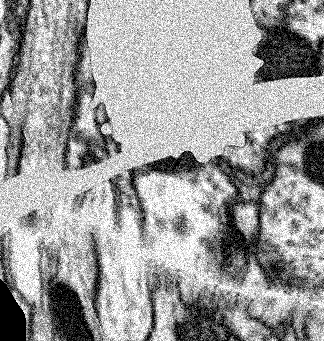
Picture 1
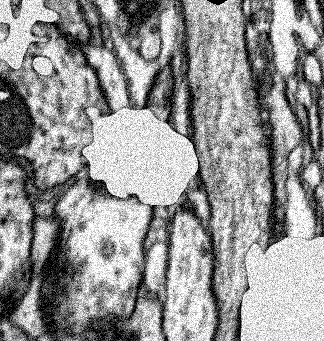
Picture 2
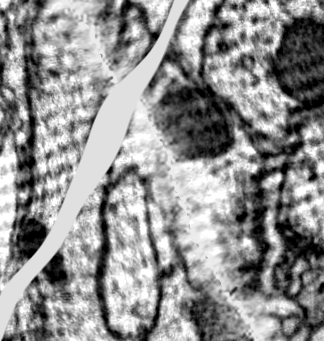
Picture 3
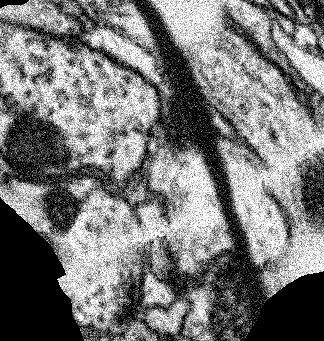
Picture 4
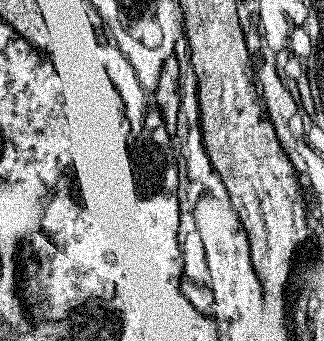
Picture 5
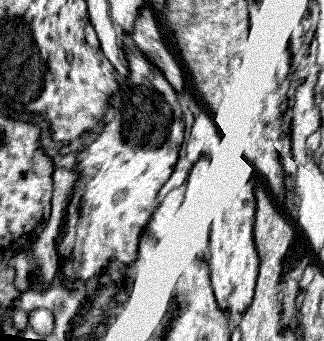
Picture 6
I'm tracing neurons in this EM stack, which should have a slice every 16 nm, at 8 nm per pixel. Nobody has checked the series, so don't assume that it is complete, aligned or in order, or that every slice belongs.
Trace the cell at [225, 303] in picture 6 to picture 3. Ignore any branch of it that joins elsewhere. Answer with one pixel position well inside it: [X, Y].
[132, 287]

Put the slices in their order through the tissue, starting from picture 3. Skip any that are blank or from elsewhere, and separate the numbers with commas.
3, 6, 5, 2, 1, 4

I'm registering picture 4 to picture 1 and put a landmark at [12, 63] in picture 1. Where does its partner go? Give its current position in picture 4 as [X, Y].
[233, 21]

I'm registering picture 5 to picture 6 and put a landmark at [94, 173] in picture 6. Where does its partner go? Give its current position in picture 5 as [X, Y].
[62, 238]

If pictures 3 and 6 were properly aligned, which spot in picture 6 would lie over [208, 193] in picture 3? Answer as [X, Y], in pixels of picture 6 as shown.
[114, 183]

